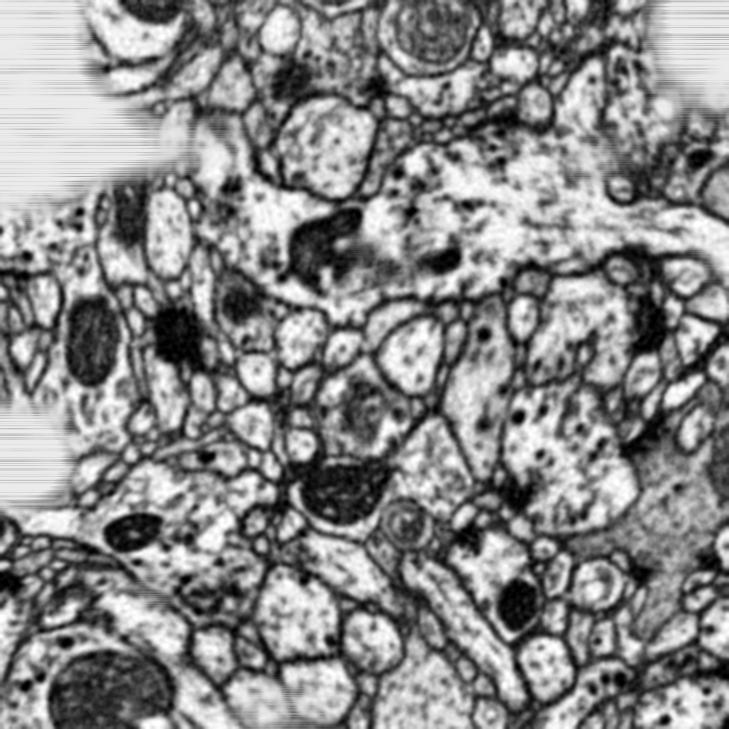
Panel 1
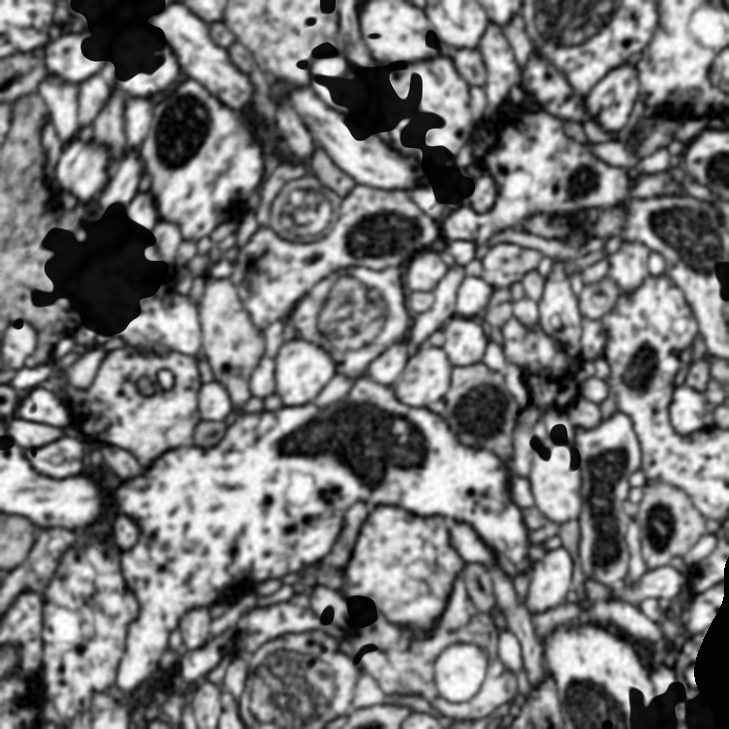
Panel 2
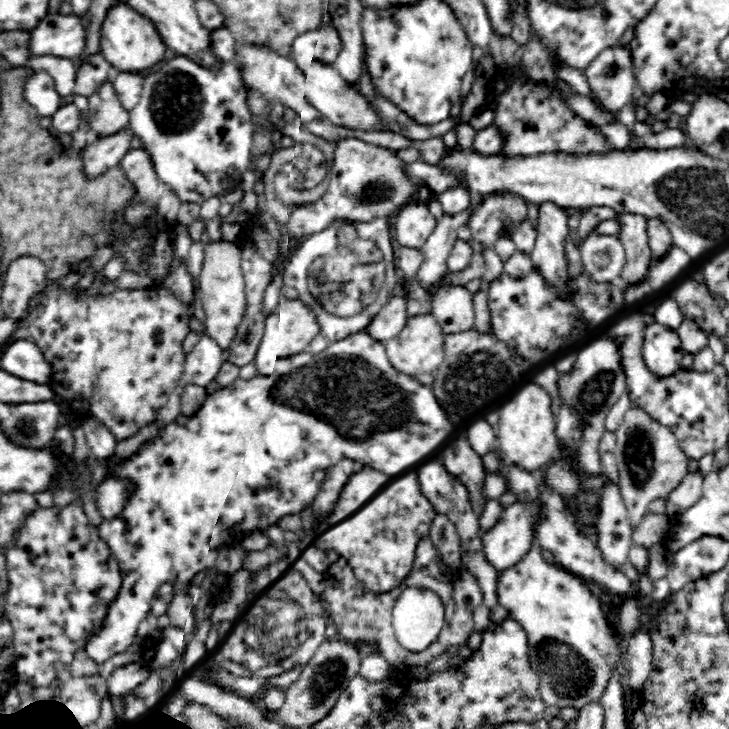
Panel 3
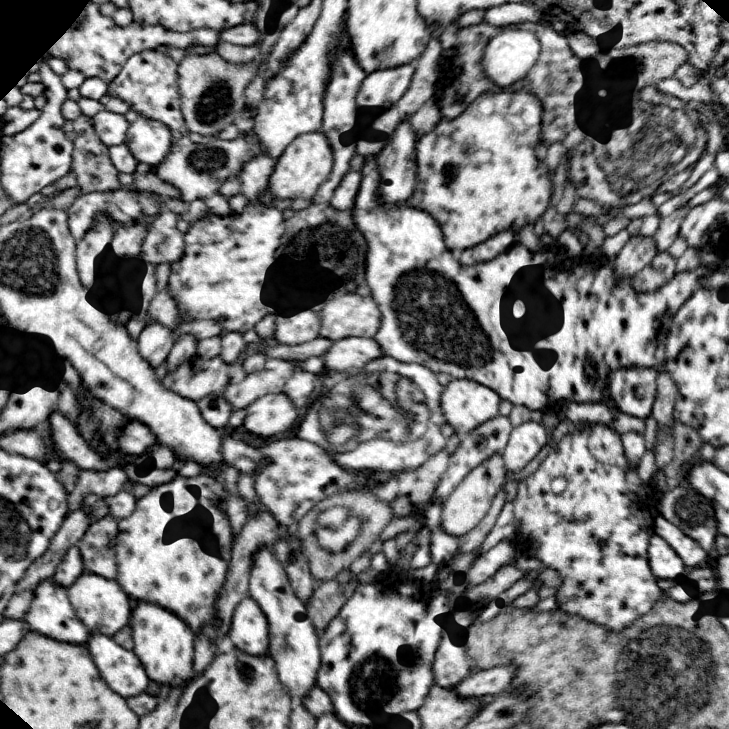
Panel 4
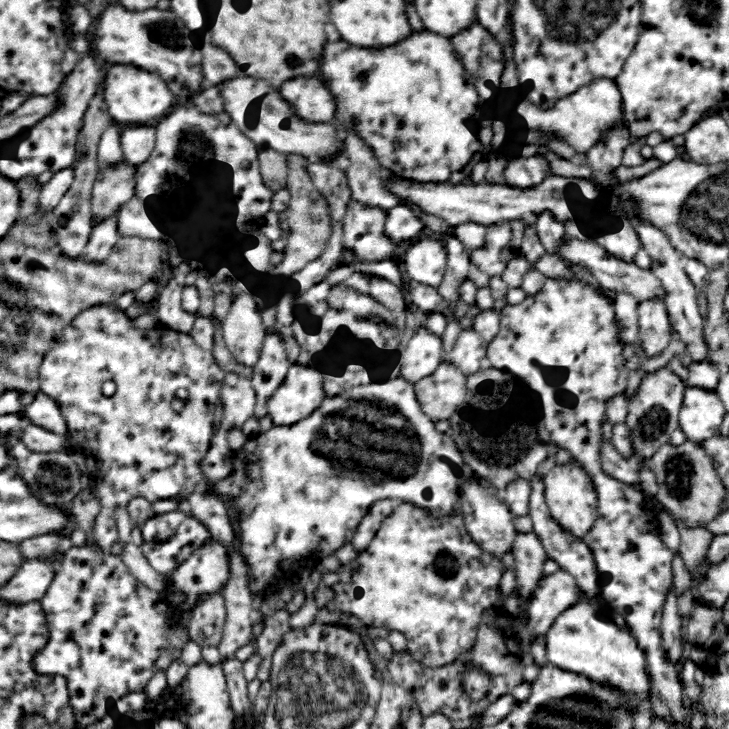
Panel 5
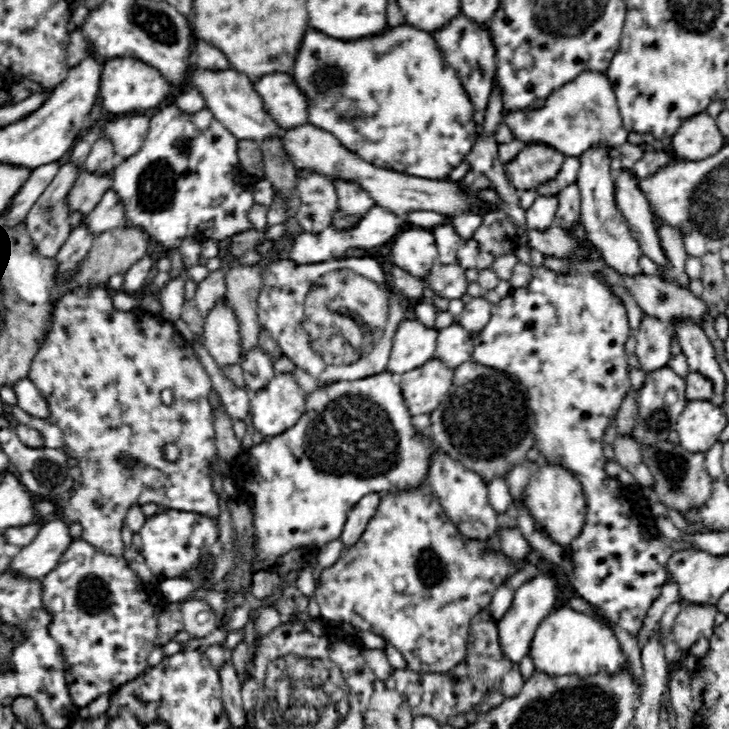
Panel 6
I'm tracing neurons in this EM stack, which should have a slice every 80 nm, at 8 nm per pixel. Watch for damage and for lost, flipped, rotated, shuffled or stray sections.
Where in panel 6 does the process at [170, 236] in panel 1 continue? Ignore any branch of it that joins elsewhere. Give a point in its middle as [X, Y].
[555, 498]

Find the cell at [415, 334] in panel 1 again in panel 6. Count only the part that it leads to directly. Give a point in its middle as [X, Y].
[278, 409]

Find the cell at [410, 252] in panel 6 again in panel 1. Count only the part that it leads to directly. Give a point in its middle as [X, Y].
[301, 445]

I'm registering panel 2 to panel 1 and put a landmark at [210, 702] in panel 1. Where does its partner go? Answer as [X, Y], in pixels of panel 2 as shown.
[497, 13]

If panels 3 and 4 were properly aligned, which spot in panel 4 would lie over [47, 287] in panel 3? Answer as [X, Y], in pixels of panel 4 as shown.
[606, 600]

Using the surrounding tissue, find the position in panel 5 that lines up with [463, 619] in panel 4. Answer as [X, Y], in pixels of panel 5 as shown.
[168, 254]

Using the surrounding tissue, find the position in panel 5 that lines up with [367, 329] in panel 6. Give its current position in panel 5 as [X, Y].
[382, 333]

